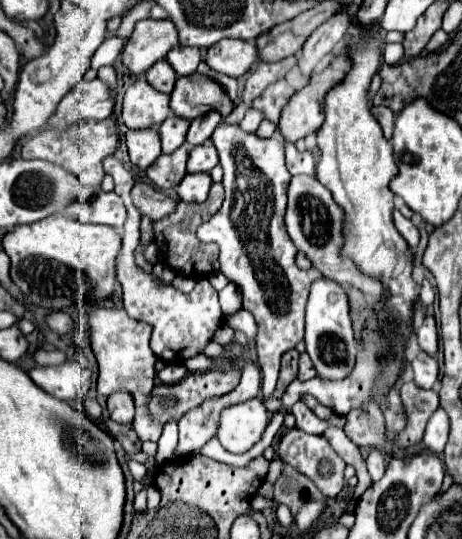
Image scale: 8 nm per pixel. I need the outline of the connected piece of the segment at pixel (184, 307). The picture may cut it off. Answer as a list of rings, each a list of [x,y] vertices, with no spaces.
[[[116,155],[106,157],[102,163],[104,163],[104,171],[108,175],[112,175],[112,179],[114,179],[114,193],[122,197],[122,201],[128,209],[128,217],[122,227],[122,251],[120,251],[118,265],[116,265],[118,281],[124,291],[124,309],[132,319],[138,319],[152,327],[150,347],[158,359],[162,359],[166,363],[172,363],[172,361],[182,363],[190,357],[196,357],[212,341],[216,329],[224,325],[224,315],[222,315],[222,309],[218,303],[218,293],[208,283],[208,279],[200,279],[196,283],[196,287],[192,289],[192,293],[184,295],[184,293],[176,291],[172,285],[164,285],[154,275],[148,275],[140,267],[136,267],[134,249],[140,241],[140,211],[130,201],[130,189],[134,185],[134,177],[122,163],[118,163]]]

